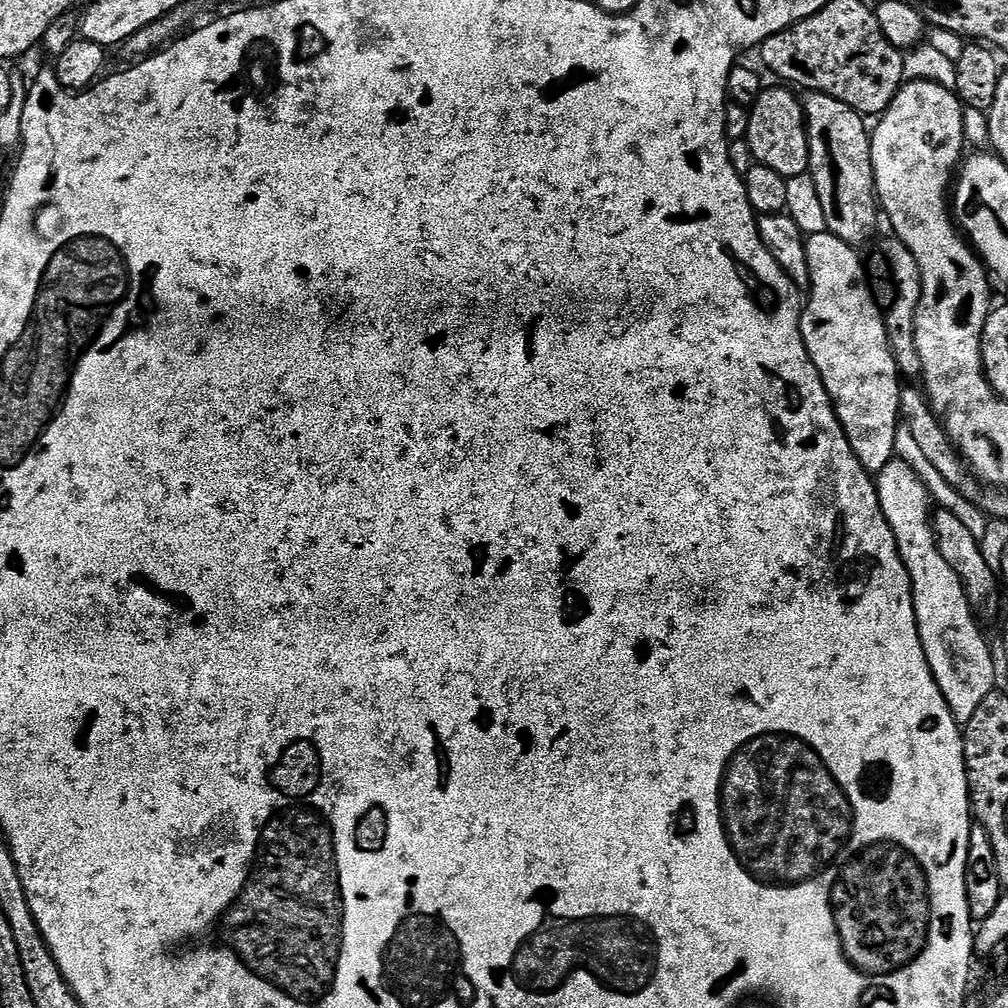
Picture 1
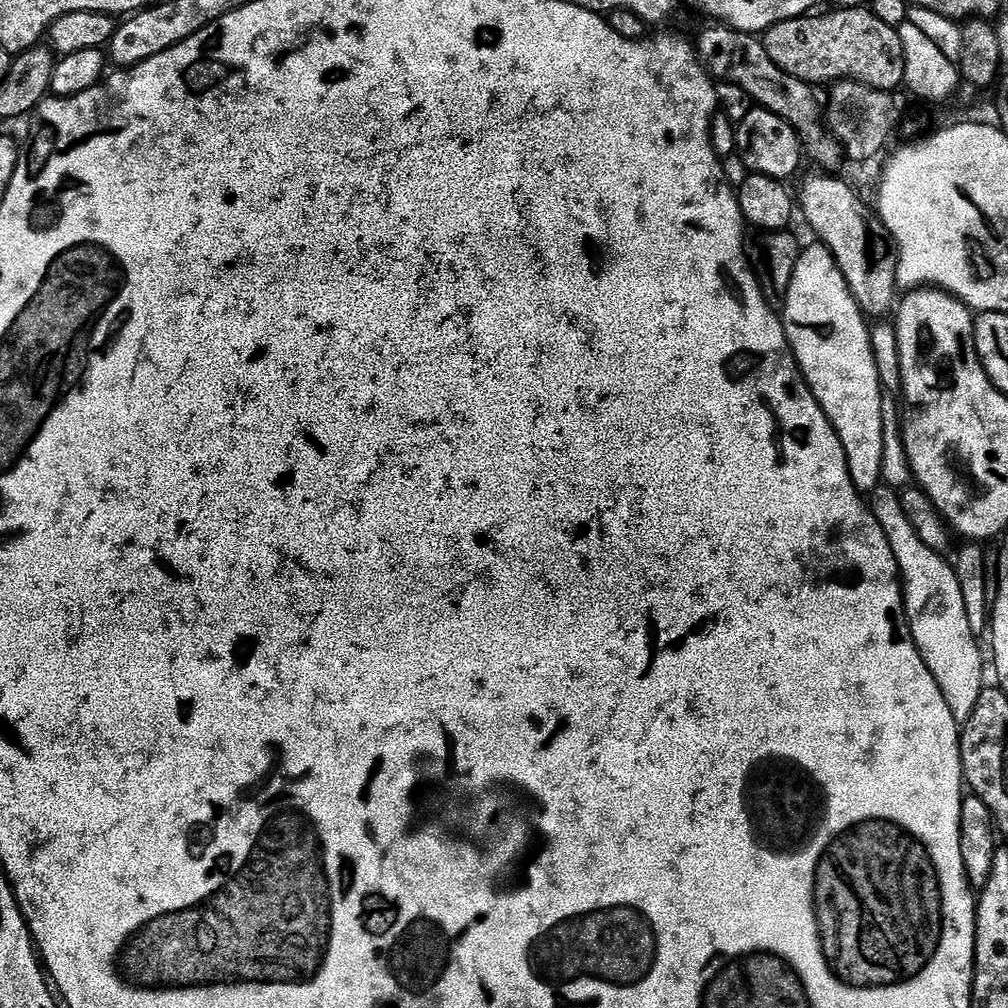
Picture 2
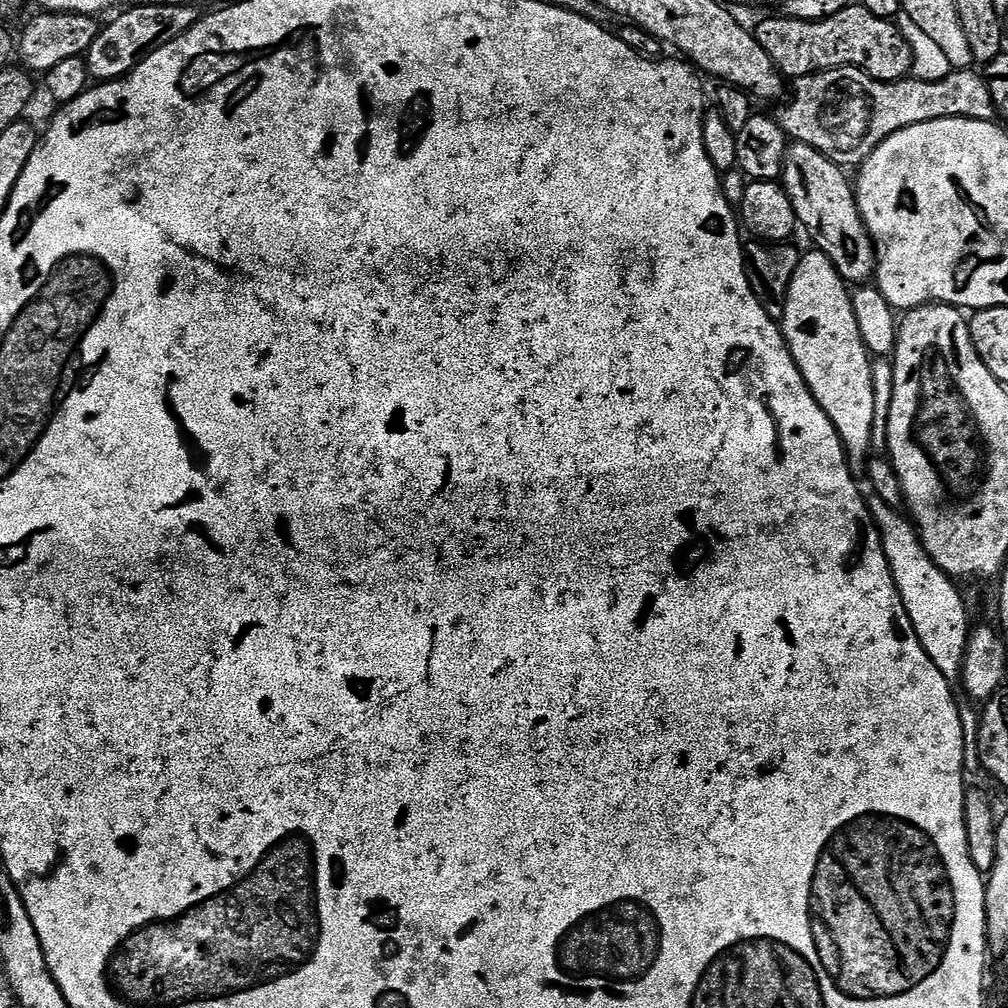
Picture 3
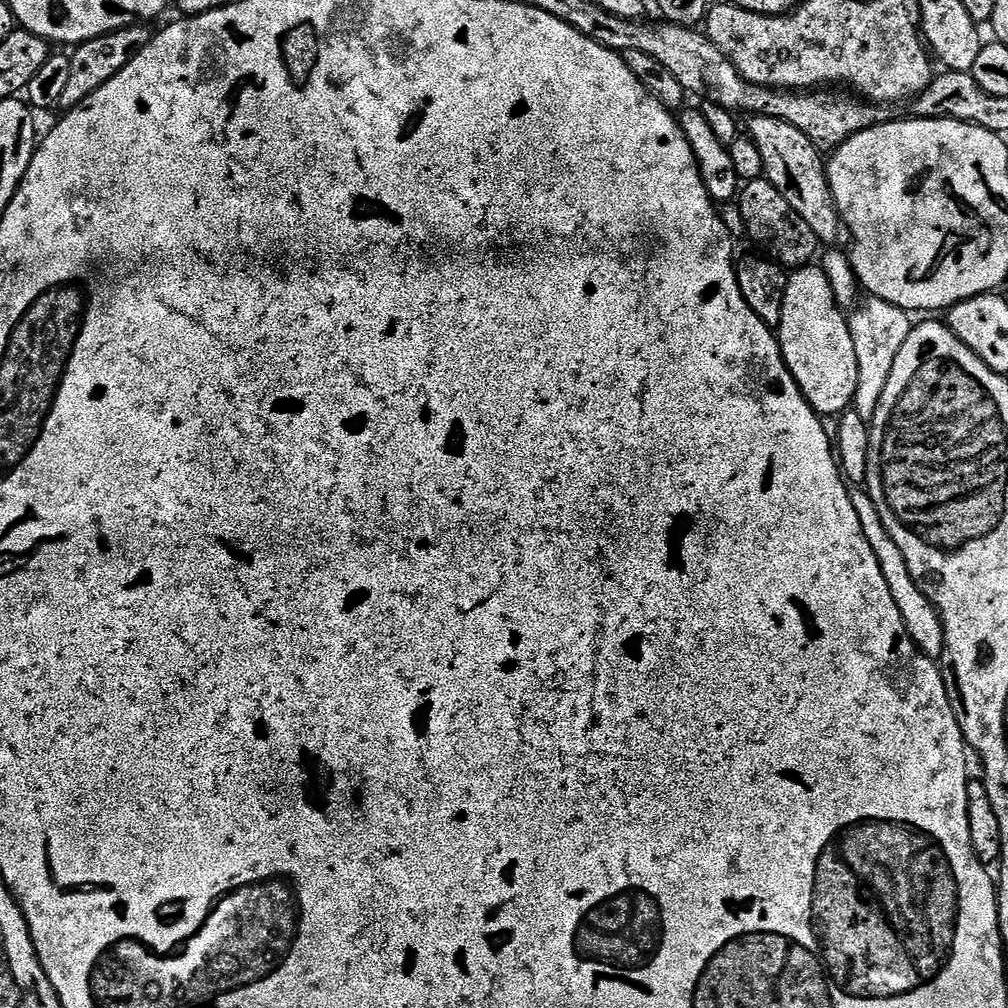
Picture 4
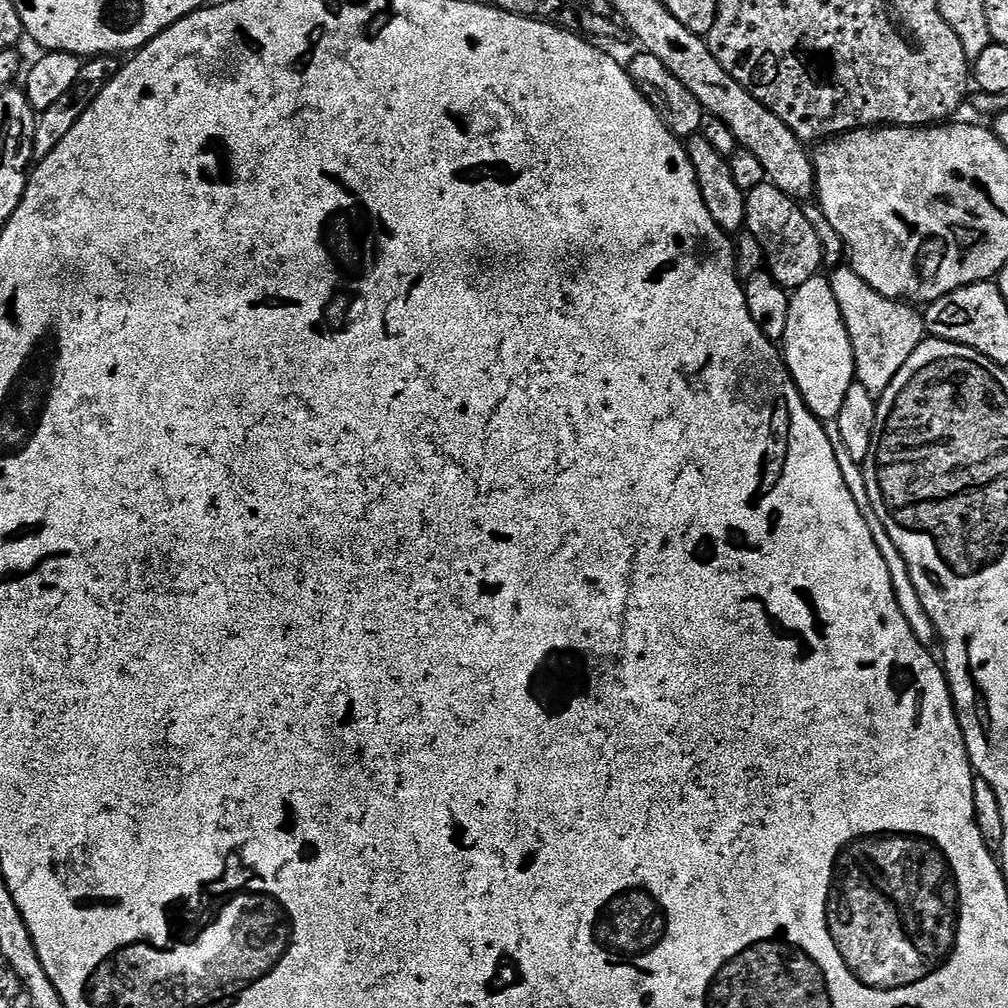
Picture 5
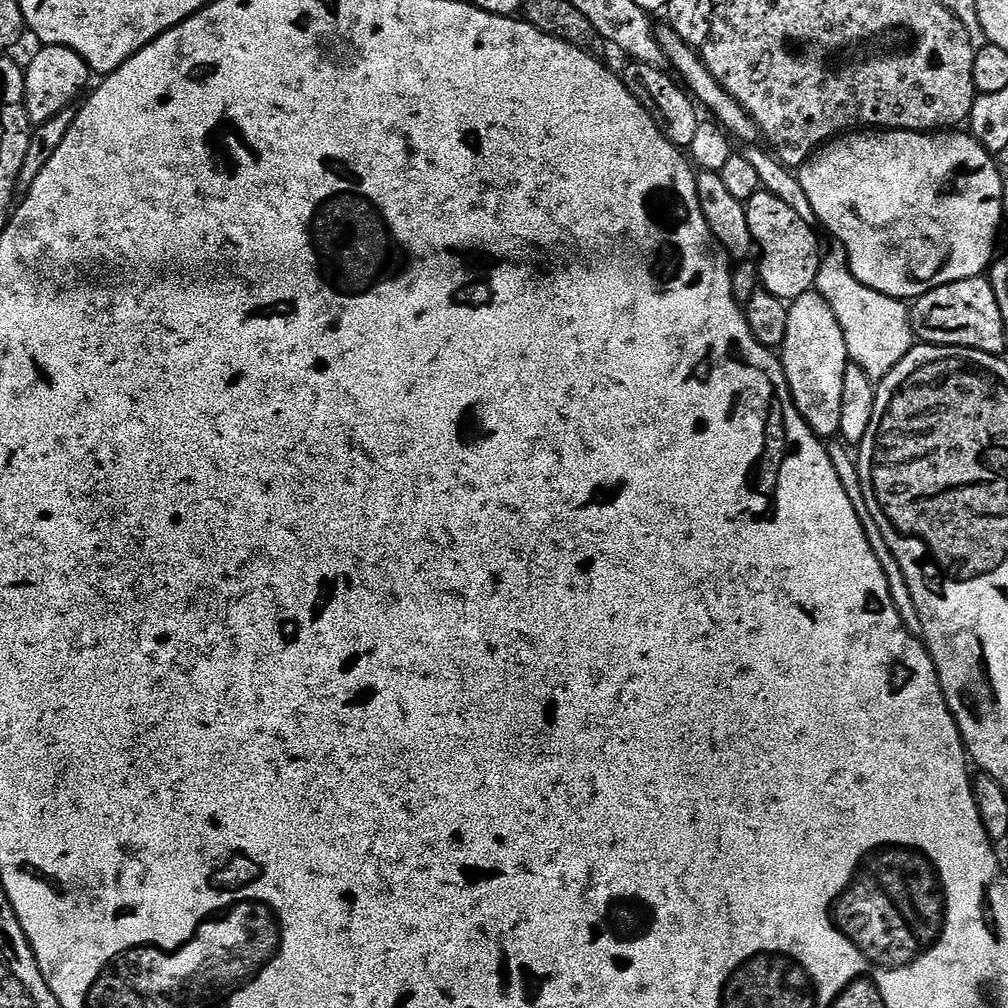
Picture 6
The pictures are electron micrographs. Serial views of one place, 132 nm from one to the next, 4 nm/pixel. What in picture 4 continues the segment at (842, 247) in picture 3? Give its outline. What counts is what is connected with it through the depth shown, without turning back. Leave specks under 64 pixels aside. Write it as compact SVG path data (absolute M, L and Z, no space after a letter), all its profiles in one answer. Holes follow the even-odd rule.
M754 116L747 123L746 135L754 142L754 146L758 146L758 154L762 154L764 176L775 186L778 194L782 194L782 198L786 198L786 202L790 202L790 206L794 206L794 210L798 210L799 216L809 224L810 230L814 230L814 234L821 242L828 246L835 245L837 243L835 240L839 238L840 232L842 236L842 221L828 185L825 157L812 145L810 138L806 138L806 134L802 134L802 130L790 126L790 122L782 122L778 118L769 116Z

